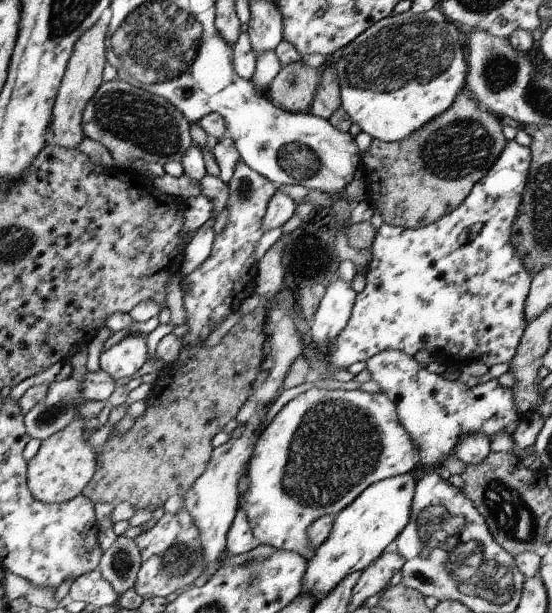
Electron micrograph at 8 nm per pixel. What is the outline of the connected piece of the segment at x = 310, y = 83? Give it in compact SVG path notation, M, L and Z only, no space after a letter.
M297 61L282 64L280 72L265 91L277 108L287 112L308 112L320 84L322 69Z

